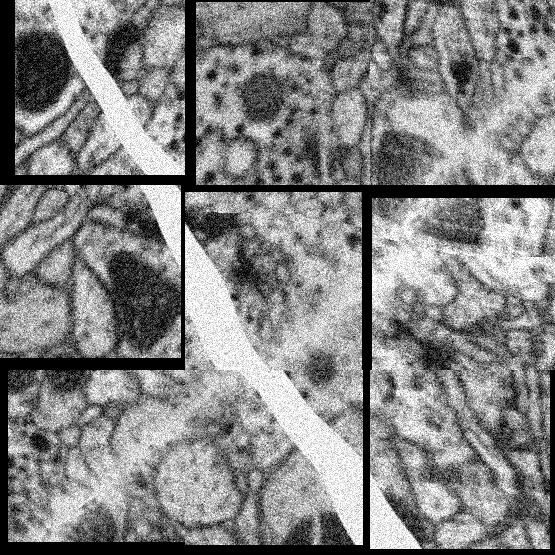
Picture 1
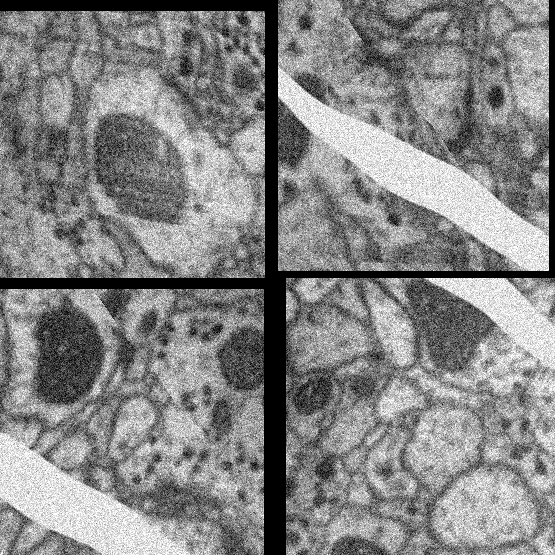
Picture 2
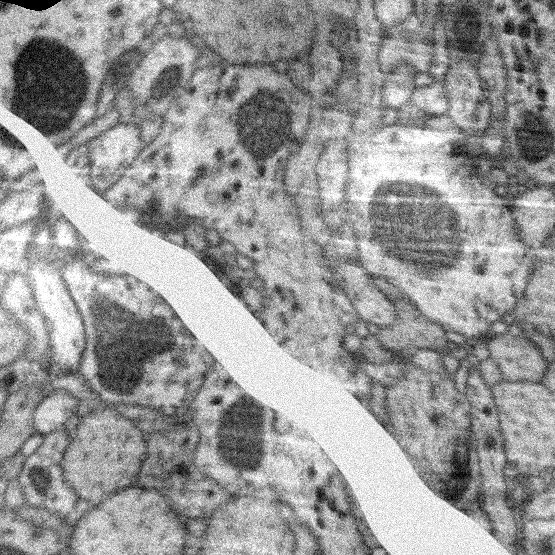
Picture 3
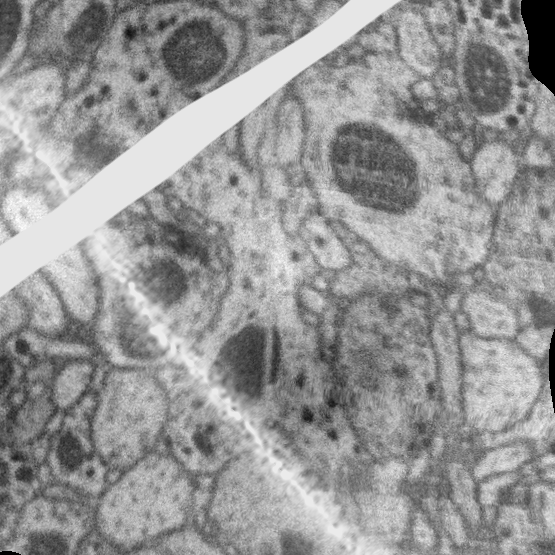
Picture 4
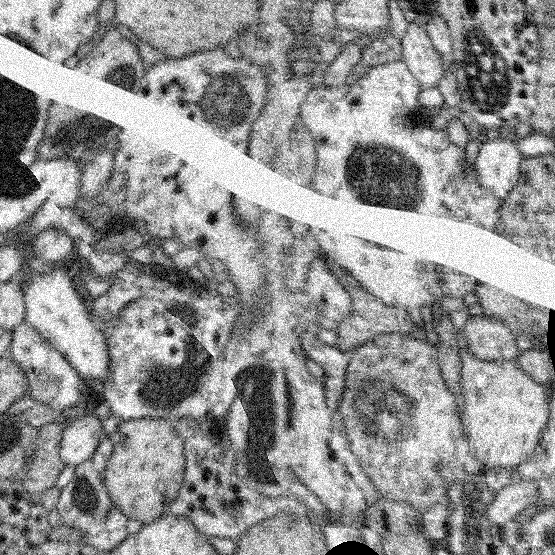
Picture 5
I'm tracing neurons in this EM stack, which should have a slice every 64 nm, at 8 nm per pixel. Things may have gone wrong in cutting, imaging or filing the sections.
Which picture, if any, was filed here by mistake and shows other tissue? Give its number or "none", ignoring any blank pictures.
none

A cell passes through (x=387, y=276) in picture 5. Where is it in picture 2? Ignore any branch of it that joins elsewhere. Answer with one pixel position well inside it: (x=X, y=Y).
(x=153, y=168)

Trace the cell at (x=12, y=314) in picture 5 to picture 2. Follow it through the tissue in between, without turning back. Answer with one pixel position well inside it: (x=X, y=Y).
(x=34, y=532)

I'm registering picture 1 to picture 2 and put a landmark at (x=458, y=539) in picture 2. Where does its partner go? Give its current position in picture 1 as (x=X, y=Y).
(x=175, y=516)

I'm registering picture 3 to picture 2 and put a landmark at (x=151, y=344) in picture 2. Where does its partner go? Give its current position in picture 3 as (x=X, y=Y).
(x=170, y=101)

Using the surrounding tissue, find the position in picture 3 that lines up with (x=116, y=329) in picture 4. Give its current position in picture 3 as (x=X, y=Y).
(x=99, y=366)

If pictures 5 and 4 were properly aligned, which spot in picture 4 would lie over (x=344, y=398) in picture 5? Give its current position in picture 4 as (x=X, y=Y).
(x=331, y=345)

